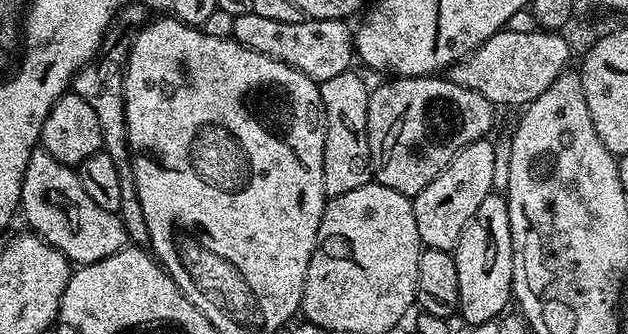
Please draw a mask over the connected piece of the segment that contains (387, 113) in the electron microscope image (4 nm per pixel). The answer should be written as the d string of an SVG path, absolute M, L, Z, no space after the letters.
M436 74L385 81L368 94L372 174L375 183L411 198L430 186L462 149L489 135L497 109L482 94Z

